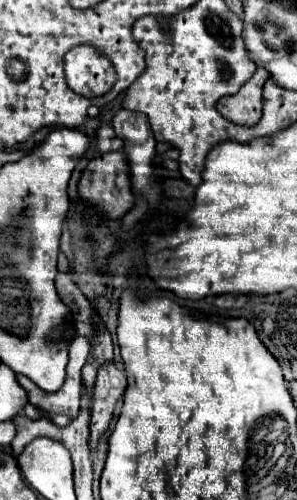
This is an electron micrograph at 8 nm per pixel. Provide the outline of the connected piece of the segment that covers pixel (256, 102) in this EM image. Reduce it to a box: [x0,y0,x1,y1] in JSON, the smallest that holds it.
[217,67,269,125]

